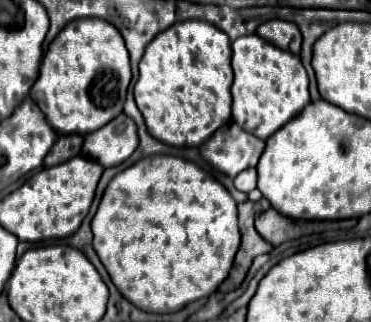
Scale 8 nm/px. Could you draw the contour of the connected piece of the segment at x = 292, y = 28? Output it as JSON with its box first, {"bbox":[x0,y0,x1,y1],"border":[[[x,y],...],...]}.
{"bbox":[257,19,301,55],"border":[[[271,19],[259,25],[257,35],[263,37],[265,41],[271,41],[279,49],[287,49],[295,55],[301,51],[301,33],[299,27],[291,21],[281,21],[281,19]]]}

